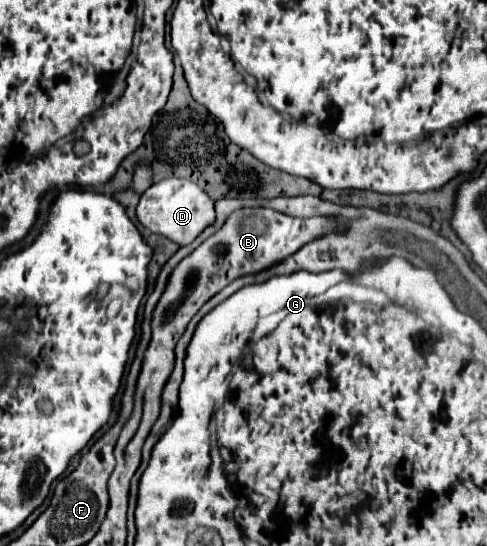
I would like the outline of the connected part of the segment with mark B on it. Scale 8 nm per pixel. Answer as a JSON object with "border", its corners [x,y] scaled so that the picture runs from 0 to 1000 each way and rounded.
{"border":[[[497,381],[468,396],[464,410],[415,443],[386,473],[378,473],[366,491],[353,498],[345,524],[316,564],[312,579],[312,626],[296,652],[296,667],[341,667],[341,659],[357,663],[357,634],[366,619],[378,612],[394,579],[456,527],[464,527],[476,513],[538,498],[579,473],[612,462],[628,443],[645,436],[661,436],[694,421],[690,399],[600,399],[579,388],[554,381]]]}

